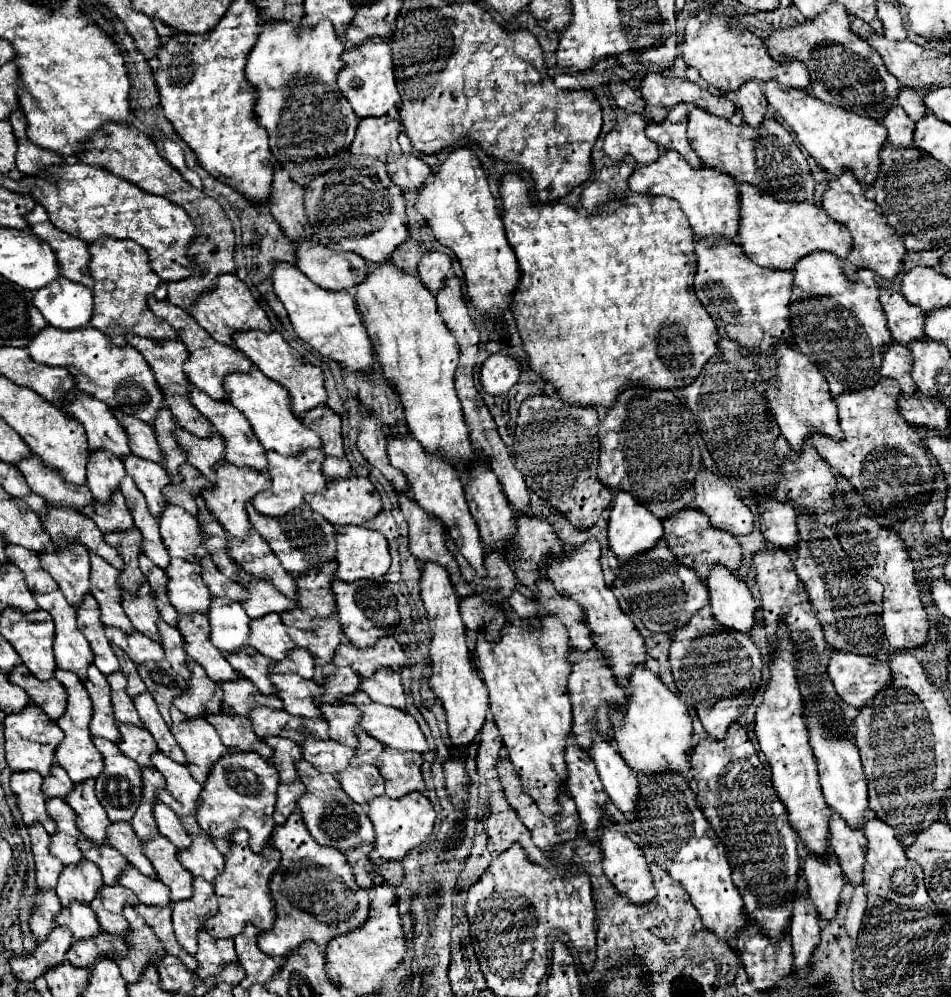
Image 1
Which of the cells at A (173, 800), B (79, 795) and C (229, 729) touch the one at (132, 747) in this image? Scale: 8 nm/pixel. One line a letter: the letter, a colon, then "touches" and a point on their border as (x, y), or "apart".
A: touches (151, 756)
B: apart
C: apart

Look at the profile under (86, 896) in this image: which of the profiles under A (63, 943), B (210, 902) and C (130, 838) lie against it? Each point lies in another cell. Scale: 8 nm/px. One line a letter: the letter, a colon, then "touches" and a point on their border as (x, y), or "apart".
A: apart
B: apart
C: apart

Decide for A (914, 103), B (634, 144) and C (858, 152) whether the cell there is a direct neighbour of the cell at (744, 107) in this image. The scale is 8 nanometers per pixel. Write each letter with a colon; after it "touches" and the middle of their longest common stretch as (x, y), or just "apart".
A: apart
B: apart
C: touches (767, 101)

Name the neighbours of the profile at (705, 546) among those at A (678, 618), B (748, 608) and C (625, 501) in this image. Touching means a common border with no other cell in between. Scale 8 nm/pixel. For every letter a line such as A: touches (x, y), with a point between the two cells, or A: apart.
A: touches (686, 565)
B: touches (724, 566)
C: touches (663, 528)

